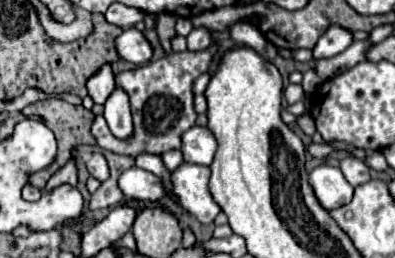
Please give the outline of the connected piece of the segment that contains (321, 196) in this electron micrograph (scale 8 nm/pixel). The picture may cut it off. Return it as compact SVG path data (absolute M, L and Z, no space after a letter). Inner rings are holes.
M320 164L310 172L308 178L314 196L318 198L320 206L324 210L336 210L344 204L348 204L354 196L354 188L346 182L344 174L340 168L328 166L328 164Z

